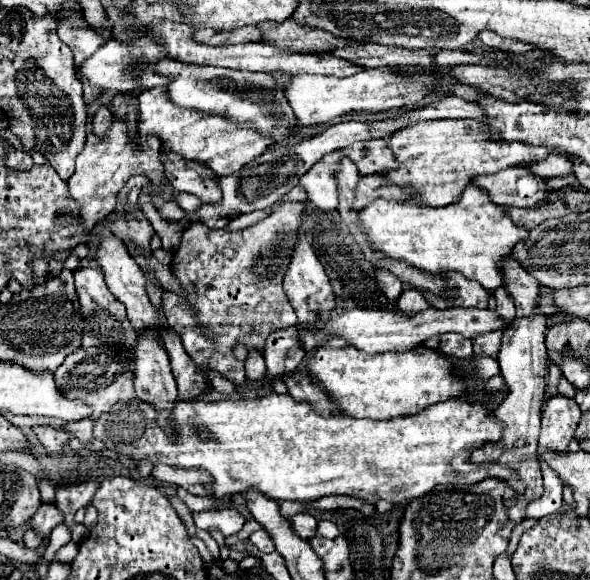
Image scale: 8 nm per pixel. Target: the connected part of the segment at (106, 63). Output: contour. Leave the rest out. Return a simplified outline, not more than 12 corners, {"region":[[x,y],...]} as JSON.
{"region":[[148,35],[108,41],[84,61],[92,85],[132,93],[168,83]]}

